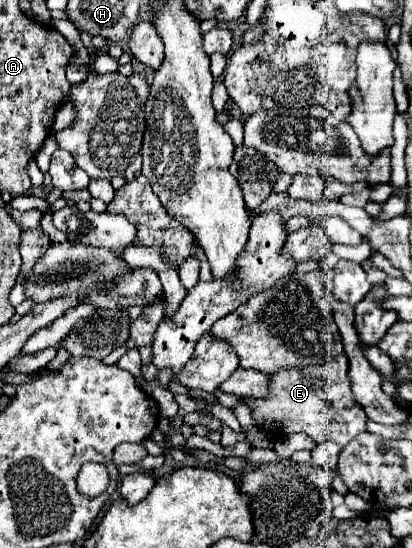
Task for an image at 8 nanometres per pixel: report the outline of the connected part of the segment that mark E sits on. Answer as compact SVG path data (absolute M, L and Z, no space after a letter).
M344 355L316 367L304 369L284 369L276 375L270 375L270 399L246 397L246 403L252 409L252 415L264 431L270 433L306 433L316 443L324 443L326 439L336 441L338 445L346 445L360 431L366 431L366 415L364 409L354 401L352 389L348 381L348 361Z

